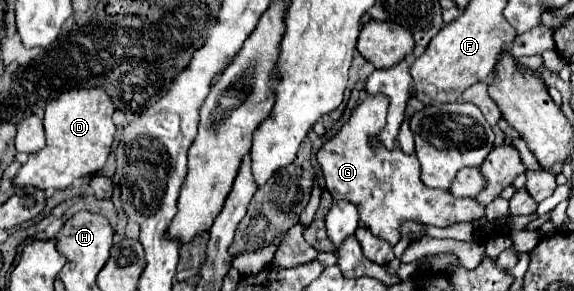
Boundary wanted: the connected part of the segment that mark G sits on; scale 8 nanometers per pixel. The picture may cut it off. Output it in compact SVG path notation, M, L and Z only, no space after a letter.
M364 96L364 100L352 110L350 120L318 150L316 160L320 164L326 190L332 194L332 202L352 202L366 228L374 236L388 240L392 246L400 240L402 220L418 220L432 226L480 220L486 206L476 204L476 198L456 198L448 190L432 190L424 186L420 178L420 162L414 154L404 154L400 146L392 150L378 146L372 148L372 138L378 136L386 124L386 110L388 96Z

